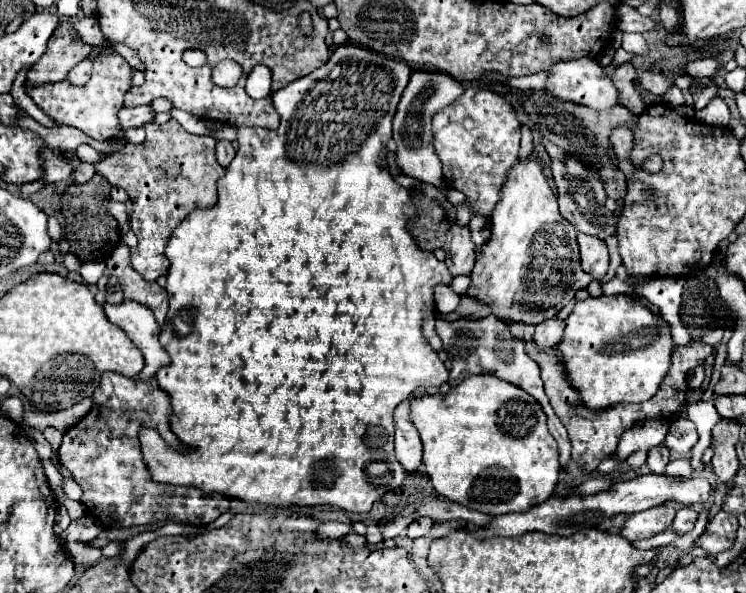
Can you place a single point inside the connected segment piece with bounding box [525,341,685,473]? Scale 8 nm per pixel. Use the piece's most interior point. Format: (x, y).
(594, 436)

